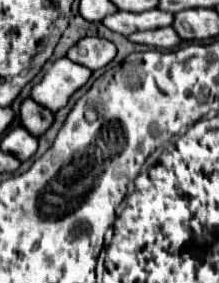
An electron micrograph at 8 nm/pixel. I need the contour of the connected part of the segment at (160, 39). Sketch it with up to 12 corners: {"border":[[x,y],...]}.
{"border":[[172,27],[136,31],[134,43],[174,49],[182,43]]}

